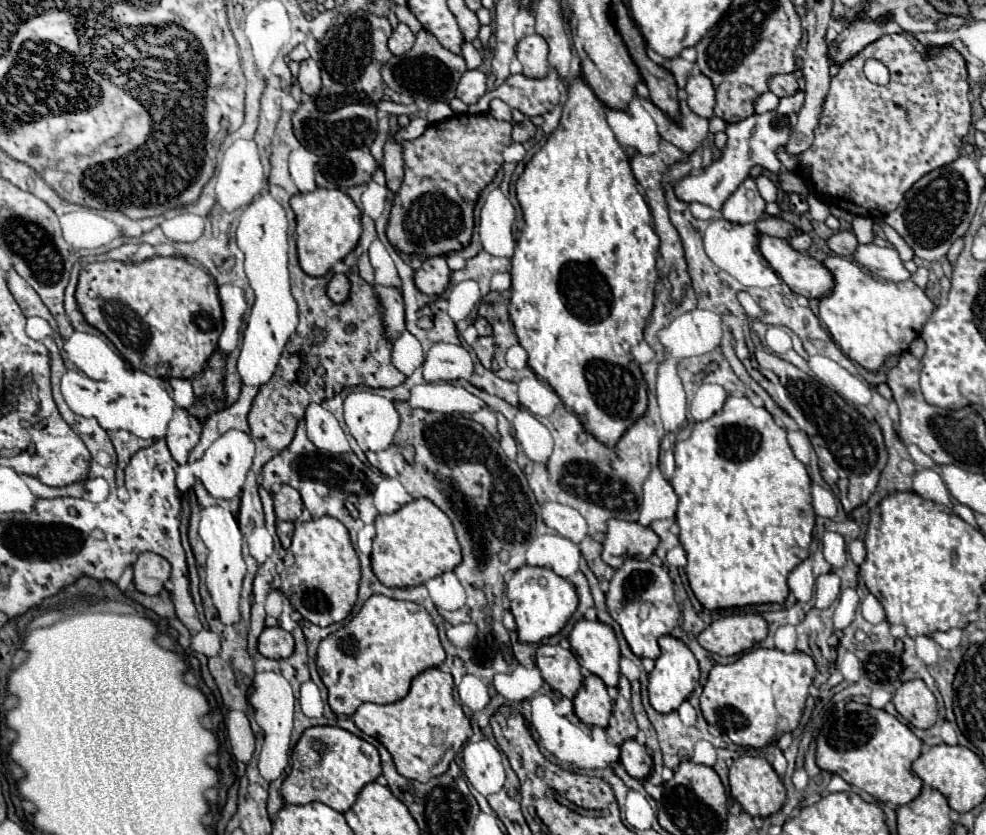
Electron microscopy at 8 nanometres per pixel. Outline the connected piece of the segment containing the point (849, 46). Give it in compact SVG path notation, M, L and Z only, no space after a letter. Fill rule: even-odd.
M880 16L876 20L854 20L848 28L844 28L838 34L836 42L828 44L830 60L842 64L846 58L852 58L864 46L878 40L884 34L884 28L888 22L890 22L890 16Z

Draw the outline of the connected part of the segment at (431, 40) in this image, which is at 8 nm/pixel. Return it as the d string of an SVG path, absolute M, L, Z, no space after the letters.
M420 30L416 34L416 42L410 52L402 56L394 56L390 62L382 68L382 78L388 88L392 88L398 94L410 94L412 98L424 98L430 102L448 102L456 94L456 84L460 76L466 72L466 62L462 56L442 48L438 44L436 36L430 36L430 32Z

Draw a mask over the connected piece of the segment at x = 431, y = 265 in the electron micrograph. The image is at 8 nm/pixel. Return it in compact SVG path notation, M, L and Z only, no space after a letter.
M428 256L424 258L420 270L416 270L414 282L418 290L430 296L440 296L450 280L450 268L442 256Z

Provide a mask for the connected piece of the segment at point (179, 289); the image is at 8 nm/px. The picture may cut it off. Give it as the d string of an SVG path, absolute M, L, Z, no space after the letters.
M152 258L140 264L94 262L82 268L76 300L88 324L96 326L118 348L120 356L140 372L160 378L194 378L202 374L222 334L222 304L214 278L186 258Z

